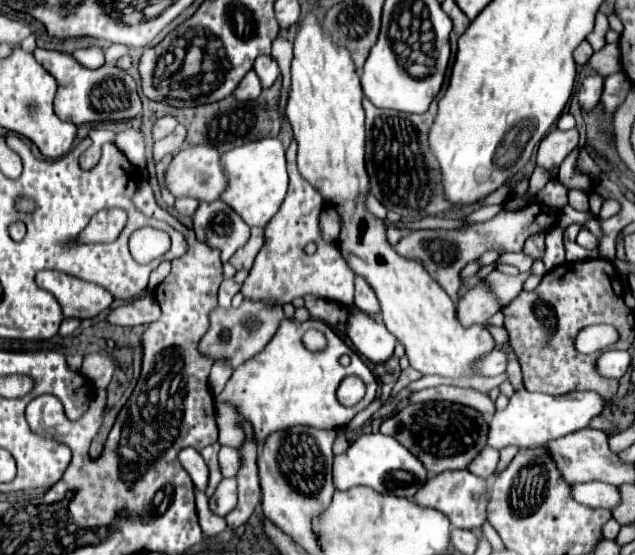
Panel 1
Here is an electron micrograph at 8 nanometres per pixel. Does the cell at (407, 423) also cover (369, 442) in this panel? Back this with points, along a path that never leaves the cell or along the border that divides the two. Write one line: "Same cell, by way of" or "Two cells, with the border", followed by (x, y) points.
Two cells, with the border (377, 430), (384, 435), (395, 437), (408, 451), (411, 451), (422, 461), (423, 466), (426, 466), (431, 476)

